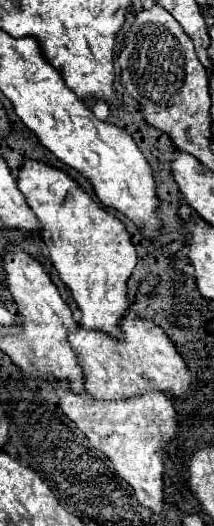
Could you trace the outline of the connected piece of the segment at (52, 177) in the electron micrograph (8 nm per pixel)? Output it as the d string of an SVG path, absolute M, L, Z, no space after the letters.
M25 160L17 172L17 184L41 222L41 236L59 278L71 288L83 312L81 326L119 336L117 324L129 308L125 296L127 280L137 264L137 250L125 224L105 206L97 204L65 170L45 162Z

